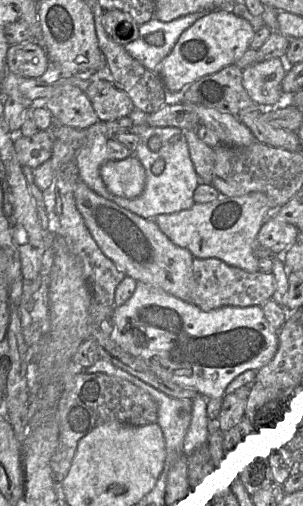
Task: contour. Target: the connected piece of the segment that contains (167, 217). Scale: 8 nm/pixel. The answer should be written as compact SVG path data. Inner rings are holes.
M251 192L243 196L219 197L209 203L195 203L190 209L172 214L157 215L154 219L161 231L177 246L191 252L194 258L217 258L224 263L245 270L258 272L258 259L254 256L252 245L257 235L271 214L270 202L267 196L260 192Z

